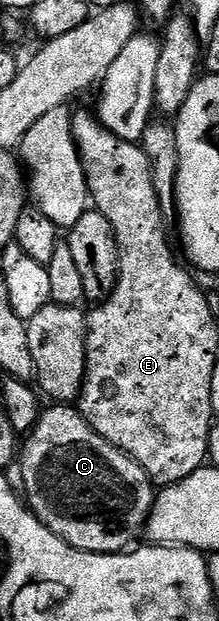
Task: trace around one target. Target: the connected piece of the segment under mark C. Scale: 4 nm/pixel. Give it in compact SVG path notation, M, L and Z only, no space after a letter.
M45 406L43 410L41 410L40 419L34 425L34 429L29 431L23 440L22 450L18 455L18 465L22 469L22 481L24 482L23 494L26 496L26 502L30 510L40 518L42 525L46 525L46 529L50 529L55 535L62 537L62 541L66 541L74 549L82 549L90 553L98 553L99 555L119 555L129 550L129 548L137 542L135 539L138 538L139 535L141 538L148 521L148 515L152 512L152 506L156 503L158 491L152 479L146 473L146 469L142 469L142 465L138 465L138 461L134 461L128 455L123 455L118 448L114 445L110 445L110 441L106 441L102 438L101 435L84 420L83 415L80 414L75 406L48 406Z

